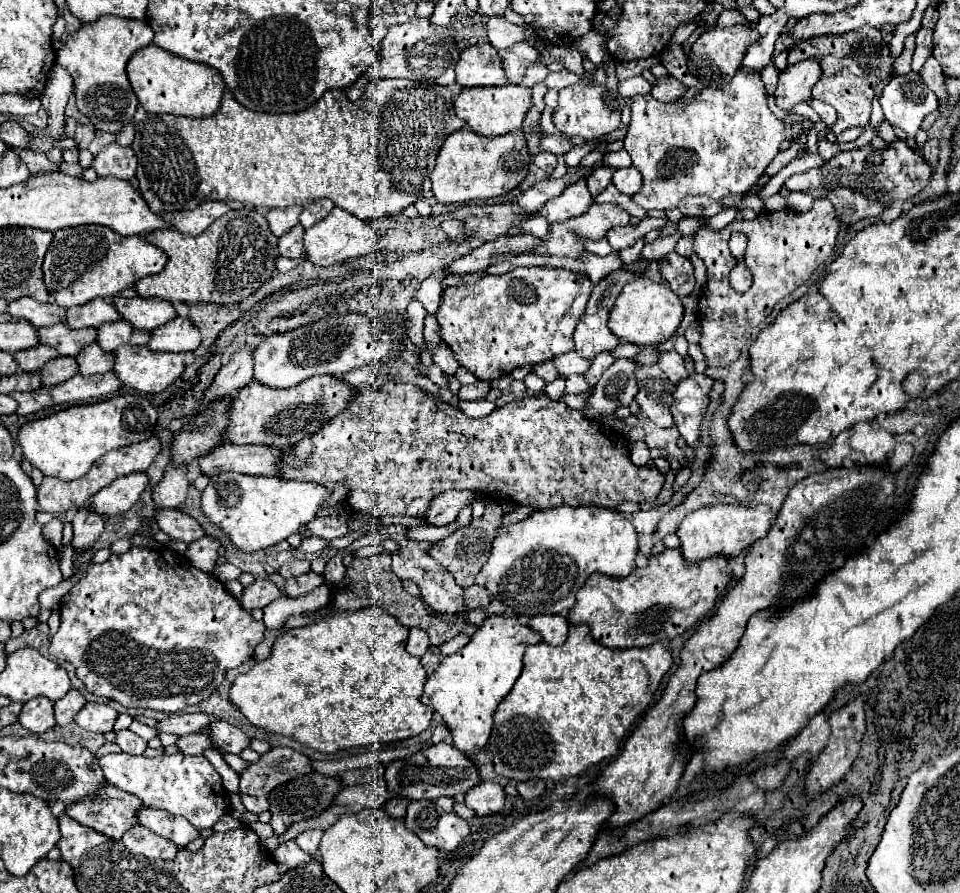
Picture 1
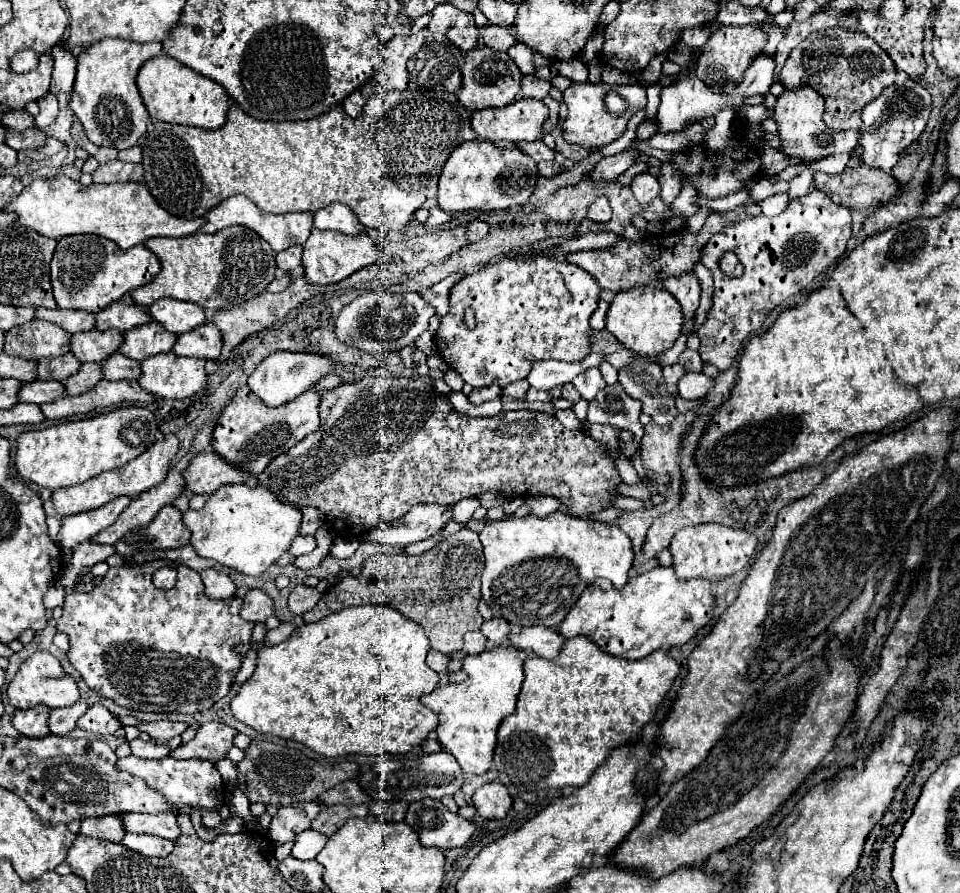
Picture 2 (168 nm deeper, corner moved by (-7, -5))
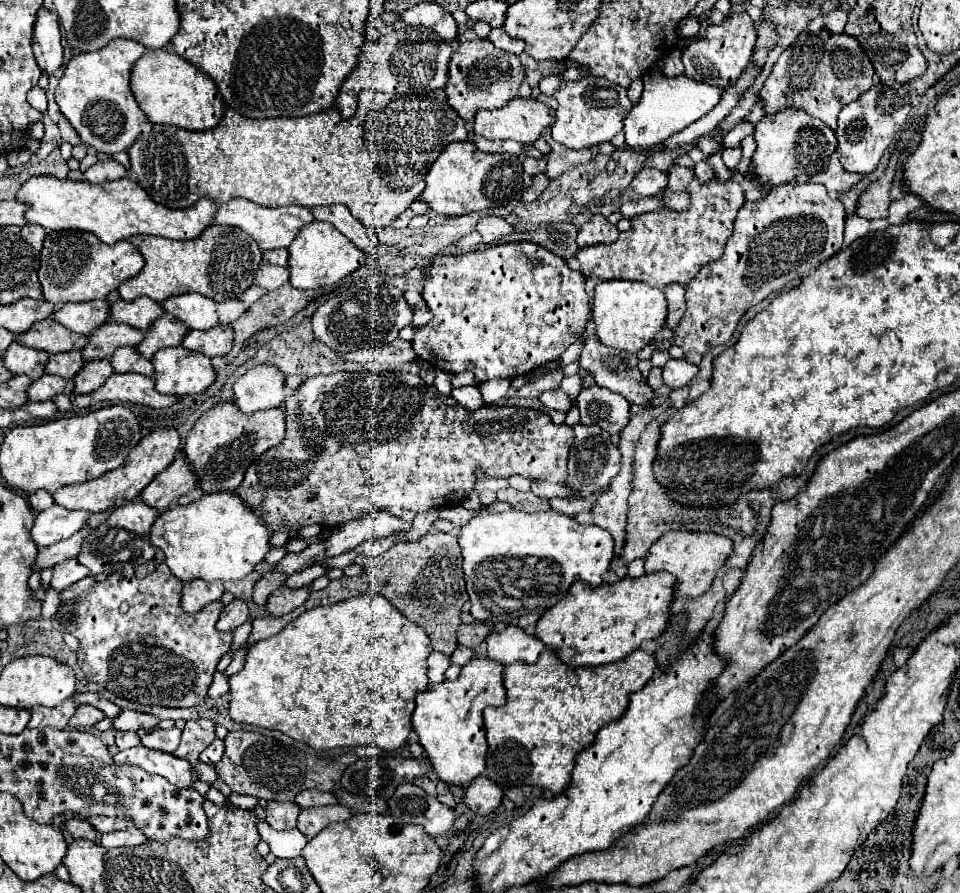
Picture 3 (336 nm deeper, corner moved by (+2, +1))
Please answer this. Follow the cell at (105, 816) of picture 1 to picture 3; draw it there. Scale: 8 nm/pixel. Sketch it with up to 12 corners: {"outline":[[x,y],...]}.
{"outline":[[66,819],[62,831],[74,839],[94,839],[100,833],[90,829],[86,819]]}

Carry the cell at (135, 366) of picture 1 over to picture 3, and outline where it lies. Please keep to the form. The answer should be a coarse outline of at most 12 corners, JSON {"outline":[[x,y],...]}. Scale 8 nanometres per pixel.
{"outline":[[186,347],[154,355],[158,393],[204,393],[216,379],[210,357]]}

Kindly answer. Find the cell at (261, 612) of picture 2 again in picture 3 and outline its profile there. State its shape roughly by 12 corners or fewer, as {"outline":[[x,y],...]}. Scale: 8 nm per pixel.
{"outline":[[232,601],[222,609],[218,631],[234,631],[248,621],[248,605]]}

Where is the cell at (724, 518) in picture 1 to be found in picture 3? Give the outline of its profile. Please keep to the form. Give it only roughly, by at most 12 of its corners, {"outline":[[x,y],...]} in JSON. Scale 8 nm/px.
{"outline":[[666,533],[644,573],[676,577],[674,601],[706,593],[732,553],[716,533]]}

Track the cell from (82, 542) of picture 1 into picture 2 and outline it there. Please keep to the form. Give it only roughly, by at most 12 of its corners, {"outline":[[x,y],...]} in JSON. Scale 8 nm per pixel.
{"outline":[[91,539],[73,549],[59,579],[77,585],[95,563],[115,553],[115,545]]}

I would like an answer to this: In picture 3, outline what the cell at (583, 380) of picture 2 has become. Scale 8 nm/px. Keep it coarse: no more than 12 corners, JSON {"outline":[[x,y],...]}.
{"outline":[[580,375],[564,377],[560,389],[576,399],[582,391]]}

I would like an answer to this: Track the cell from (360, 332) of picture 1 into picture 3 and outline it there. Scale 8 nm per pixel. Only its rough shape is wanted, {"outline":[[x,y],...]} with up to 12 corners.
{"outline":[[252,367],[234,383],[238,409],[282,407],[286,375]]}

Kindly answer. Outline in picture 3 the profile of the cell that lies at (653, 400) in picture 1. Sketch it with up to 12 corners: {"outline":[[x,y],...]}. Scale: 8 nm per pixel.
{"outline":[[584,329],[578,363],[596,385],[644,405],[654,397],[638,357]]}

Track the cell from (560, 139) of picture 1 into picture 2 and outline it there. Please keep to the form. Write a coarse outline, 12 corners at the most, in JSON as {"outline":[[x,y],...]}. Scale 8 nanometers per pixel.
{"outline":[[541,139],[517,143],[535,161],[553,161],[557,149],[549,149]]}

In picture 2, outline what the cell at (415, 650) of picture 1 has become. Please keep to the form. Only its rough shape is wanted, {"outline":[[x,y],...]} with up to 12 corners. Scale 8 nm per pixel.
{"outline":[[429,649],[427,665],[437,673],[447,673],[449,657]]}

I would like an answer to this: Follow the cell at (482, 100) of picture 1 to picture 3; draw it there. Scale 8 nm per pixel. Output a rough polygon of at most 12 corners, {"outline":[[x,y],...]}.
{"outline":[[516,97],[478,111],[472,131],[532,145],[552,123],[548,105]]}

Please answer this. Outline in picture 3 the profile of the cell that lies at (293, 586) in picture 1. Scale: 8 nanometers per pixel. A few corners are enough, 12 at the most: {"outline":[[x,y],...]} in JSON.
{"outline":[[278,587],[266,603],[272,617],[300,607],[310,589]]}

